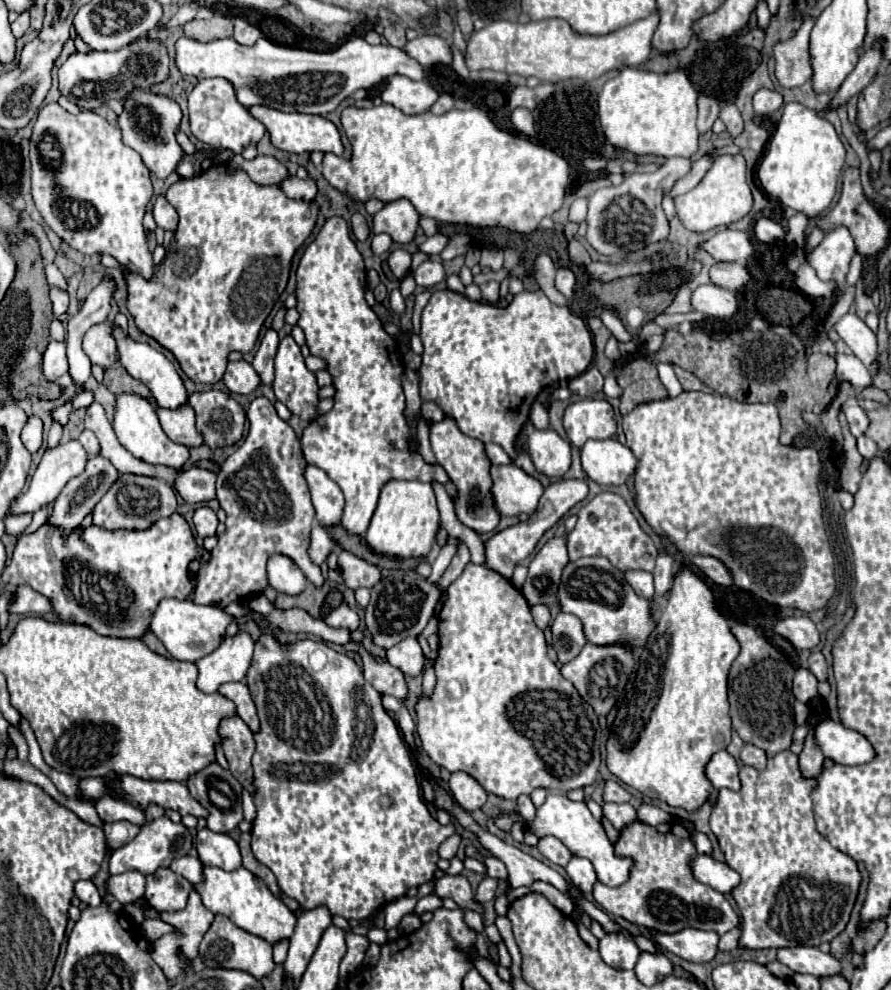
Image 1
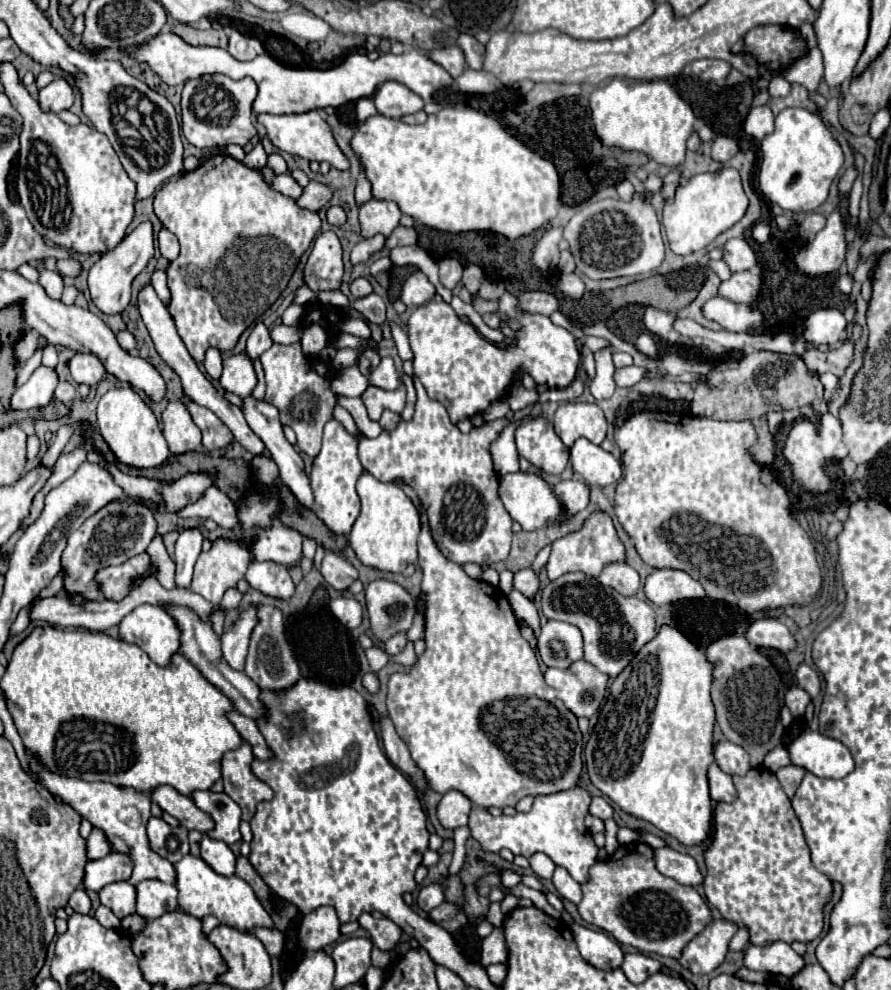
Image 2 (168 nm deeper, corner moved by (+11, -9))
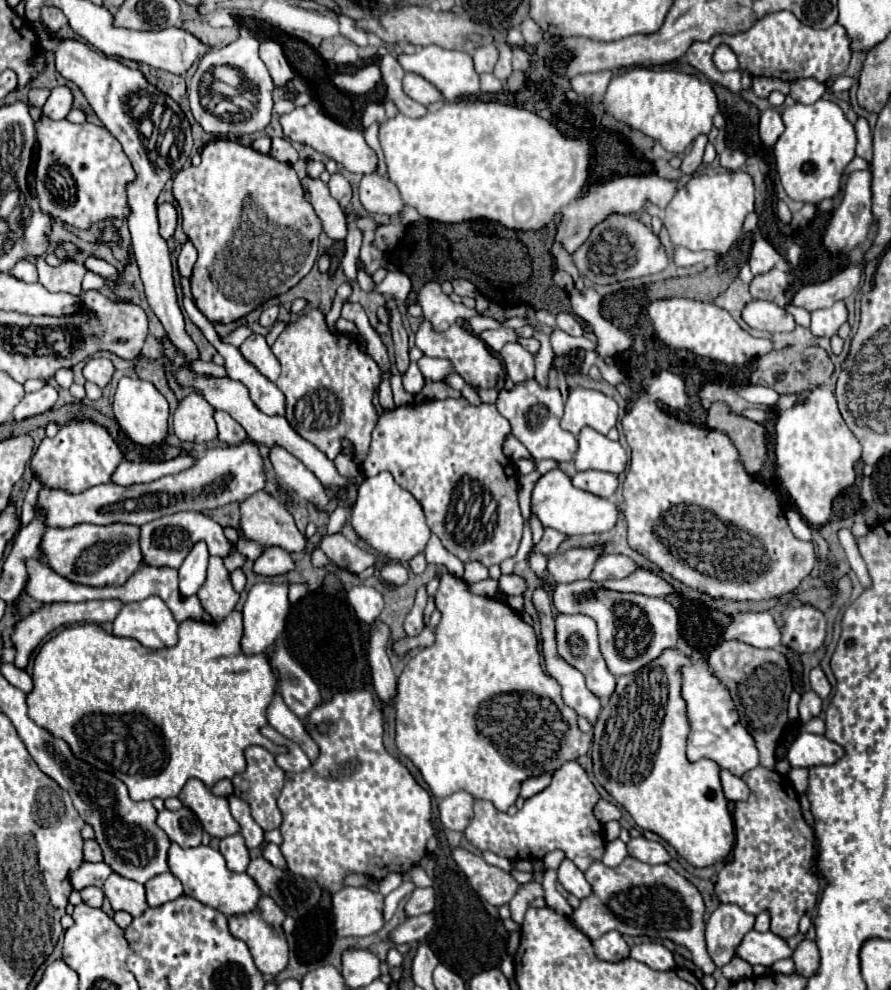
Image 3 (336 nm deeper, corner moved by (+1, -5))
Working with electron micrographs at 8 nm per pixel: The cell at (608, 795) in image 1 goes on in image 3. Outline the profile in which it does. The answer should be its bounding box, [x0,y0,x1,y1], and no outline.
[594,800,622,824]

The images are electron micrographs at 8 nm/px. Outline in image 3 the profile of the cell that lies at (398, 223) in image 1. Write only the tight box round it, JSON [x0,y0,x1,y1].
[360,174,404,214]

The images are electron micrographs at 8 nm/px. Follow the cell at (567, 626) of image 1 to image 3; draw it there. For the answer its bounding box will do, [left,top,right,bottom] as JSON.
[556,614,616,698]

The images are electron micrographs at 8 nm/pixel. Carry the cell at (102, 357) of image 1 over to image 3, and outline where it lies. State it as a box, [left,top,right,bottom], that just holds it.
[84,358,114,388]

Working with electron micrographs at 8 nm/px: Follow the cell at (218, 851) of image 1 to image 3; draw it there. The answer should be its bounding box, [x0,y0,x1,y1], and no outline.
[220,834,250,872]

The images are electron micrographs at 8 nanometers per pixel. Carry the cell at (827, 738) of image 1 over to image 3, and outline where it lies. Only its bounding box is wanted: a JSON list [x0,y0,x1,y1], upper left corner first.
[788,732,844,768]

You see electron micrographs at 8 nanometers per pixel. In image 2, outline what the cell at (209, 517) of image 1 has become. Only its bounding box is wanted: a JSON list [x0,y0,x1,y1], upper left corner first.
[174,530,204,588]

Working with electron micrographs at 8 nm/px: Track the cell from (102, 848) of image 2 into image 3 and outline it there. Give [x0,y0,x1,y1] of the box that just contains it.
[84,840,102,862]

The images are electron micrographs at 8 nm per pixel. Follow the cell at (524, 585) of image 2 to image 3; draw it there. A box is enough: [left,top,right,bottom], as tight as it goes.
[498,574,528,596]

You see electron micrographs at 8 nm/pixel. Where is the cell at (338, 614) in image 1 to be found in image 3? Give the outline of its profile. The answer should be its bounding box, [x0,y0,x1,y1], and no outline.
[348,584,384,624]

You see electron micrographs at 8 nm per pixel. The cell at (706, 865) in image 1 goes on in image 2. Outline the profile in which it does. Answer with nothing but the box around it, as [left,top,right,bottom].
[654,848,702,886]

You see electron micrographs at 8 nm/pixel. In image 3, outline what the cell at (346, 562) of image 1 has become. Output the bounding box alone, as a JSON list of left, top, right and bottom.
[320,534,376,574]

